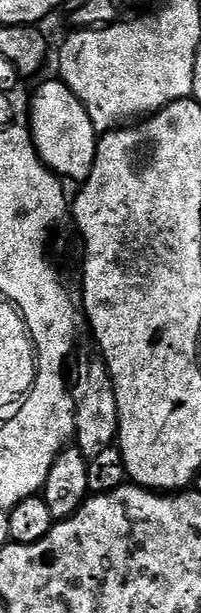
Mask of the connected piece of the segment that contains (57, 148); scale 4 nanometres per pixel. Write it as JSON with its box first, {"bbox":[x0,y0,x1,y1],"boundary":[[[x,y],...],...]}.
{"bbox":[28,78,100,181],"boundary":[[[53,78],[40,84],[34,91],[28,120],[30,136],[34,138],[34,148],[44,166],[63,180],[84,181],[92,173],[100,135],[92,125],[92,117],[88,117],[88,109],[84,109],[76,93],[72,93],[61,78]]]}

